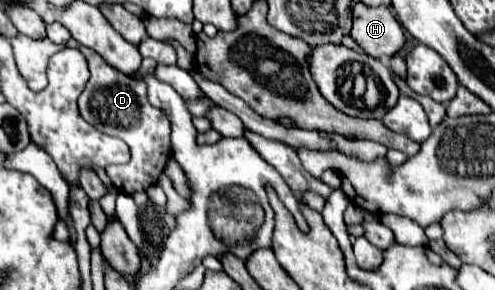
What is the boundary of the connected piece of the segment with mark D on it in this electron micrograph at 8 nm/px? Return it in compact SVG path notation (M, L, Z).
M70 38L64 46L78 48L86 58L90 58L90 80L78 100L82 118L90 122L94 128L98 128L100 132L122 138L132 152L132 158L128 164L106 168L108 178L120 192L126 192L126 194L148 190L148 186L158 182L158 176L162 174L166 160L172 154L170 152L170 134L172 134L170 118L160 108L154 108L148 102L148 94L146 94L148 86L144 80L136 80L136 78L130 78L128 74L118 72L100 54L78 44L74 38Z

